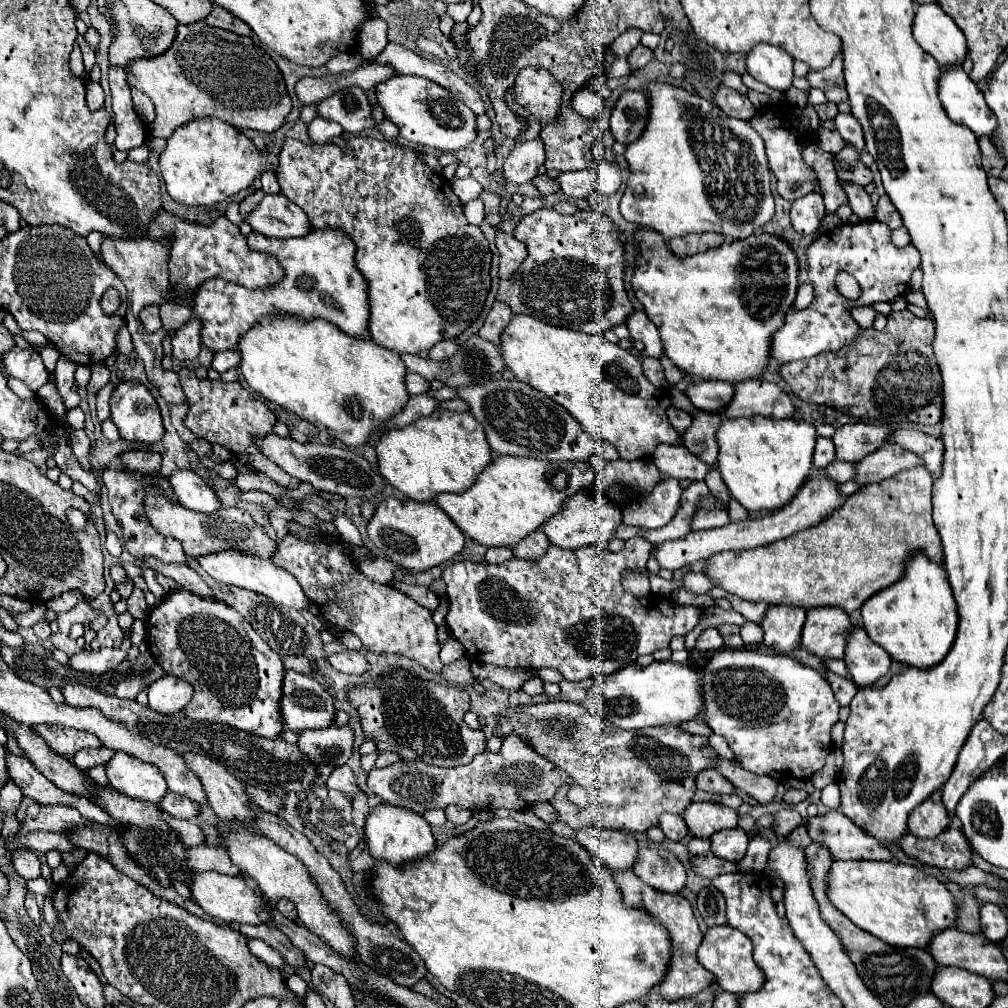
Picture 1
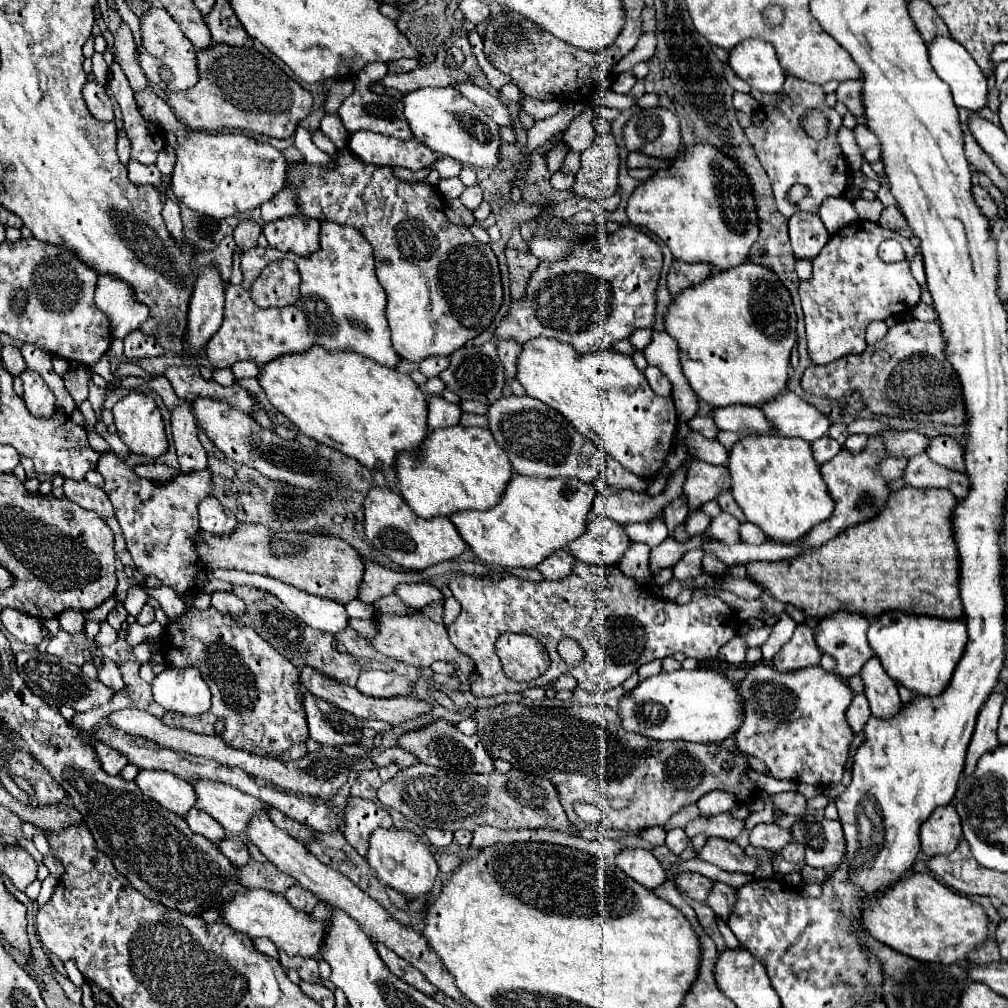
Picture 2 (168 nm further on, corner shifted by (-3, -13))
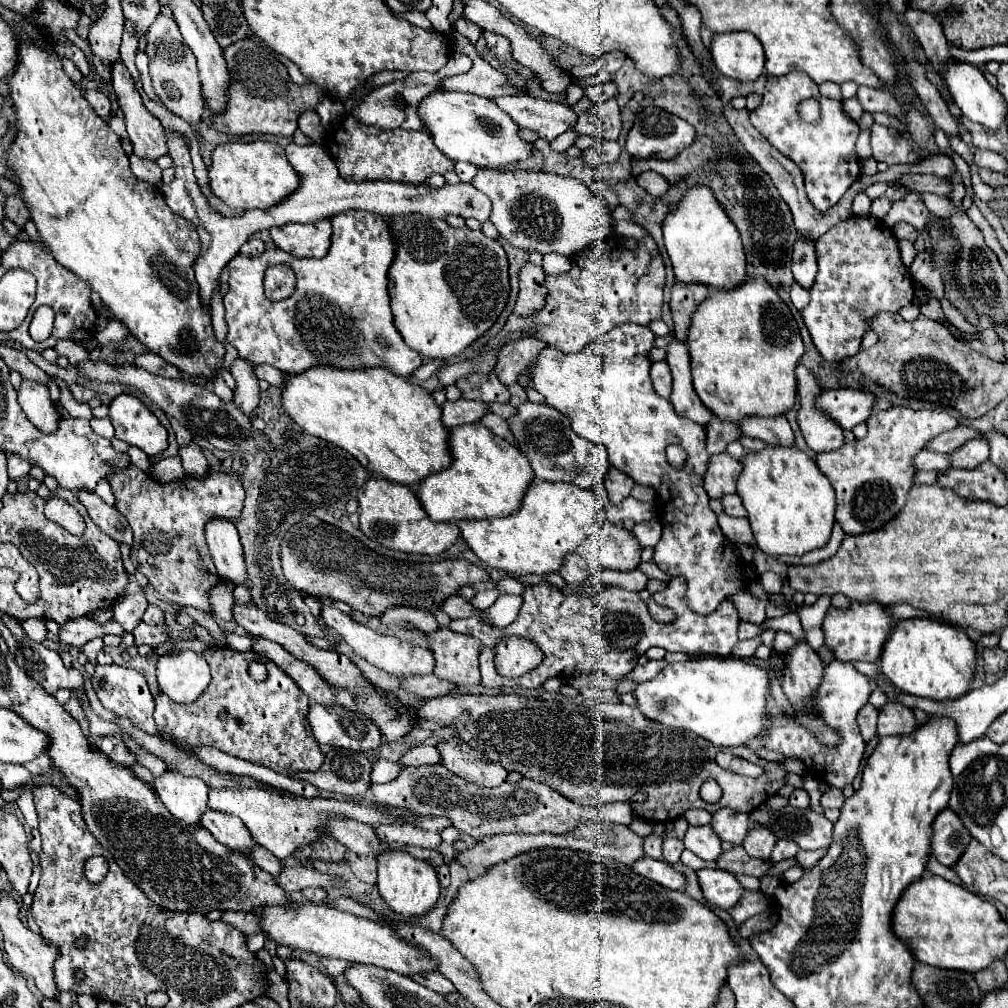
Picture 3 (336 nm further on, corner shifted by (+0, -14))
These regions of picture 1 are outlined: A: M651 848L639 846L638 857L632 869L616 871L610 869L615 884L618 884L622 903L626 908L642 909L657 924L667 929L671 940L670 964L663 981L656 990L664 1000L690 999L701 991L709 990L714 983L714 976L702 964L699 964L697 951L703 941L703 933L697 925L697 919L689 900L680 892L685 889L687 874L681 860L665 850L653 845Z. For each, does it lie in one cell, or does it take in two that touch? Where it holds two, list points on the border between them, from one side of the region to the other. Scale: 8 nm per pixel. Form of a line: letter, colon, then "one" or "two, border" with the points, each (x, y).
A: two, border (631, 870), (652, 887), (679, 894)

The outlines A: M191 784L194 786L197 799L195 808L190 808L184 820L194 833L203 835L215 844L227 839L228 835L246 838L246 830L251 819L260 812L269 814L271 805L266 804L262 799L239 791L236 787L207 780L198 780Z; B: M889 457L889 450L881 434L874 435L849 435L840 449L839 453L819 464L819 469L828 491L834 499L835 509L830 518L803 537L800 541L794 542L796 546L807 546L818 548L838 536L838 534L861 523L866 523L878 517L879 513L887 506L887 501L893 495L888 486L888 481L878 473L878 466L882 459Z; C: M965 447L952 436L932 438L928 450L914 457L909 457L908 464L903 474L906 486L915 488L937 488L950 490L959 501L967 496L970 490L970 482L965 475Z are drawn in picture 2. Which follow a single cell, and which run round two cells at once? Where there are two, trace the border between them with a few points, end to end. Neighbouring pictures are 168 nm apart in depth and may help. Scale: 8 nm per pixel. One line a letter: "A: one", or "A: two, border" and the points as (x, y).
A: two, border (195, 808), (197, 807), (207, 812), (228, 834)
B: two, border (868, 436), (861, 450), (851, 452), (847, 448), (843, 448)
C: two, border (925, 451), (935, 462), (951, 470), (964, 472)

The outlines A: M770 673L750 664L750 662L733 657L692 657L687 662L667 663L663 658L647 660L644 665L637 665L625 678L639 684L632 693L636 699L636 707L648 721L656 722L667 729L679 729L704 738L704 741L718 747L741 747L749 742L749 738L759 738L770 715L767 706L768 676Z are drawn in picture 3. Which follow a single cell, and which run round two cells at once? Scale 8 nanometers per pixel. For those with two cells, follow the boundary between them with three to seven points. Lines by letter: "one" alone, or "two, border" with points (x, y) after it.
A: two, border (667, 664), (653, 677), (639, 684)

